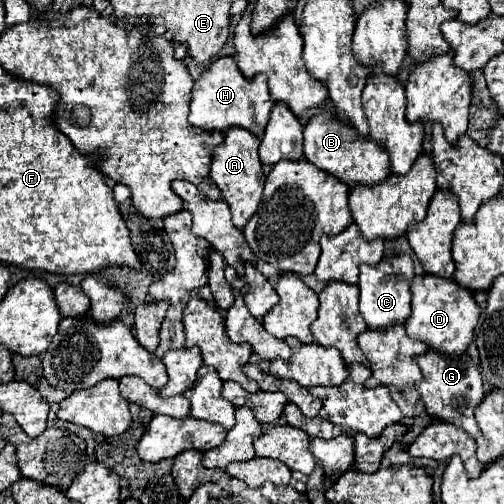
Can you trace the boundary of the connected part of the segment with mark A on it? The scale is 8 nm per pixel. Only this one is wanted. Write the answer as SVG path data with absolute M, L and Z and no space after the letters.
M229 128L225 134L225 140L221 146L213 148L211 152L211 178L219 186L223 200L229 204L231 214L233 214L233 224L241 230L247 220L253 216L261 202L261 192L263 192L263 182L265 182L265 172L261 168L261 160L257 154L259 148L259 138L253 136L251 132L245 132L245 128Z

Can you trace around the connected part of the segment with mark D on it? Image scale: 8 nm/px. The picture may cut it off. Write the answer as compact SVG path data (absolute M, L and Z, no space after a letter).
M419 274L411 280L411 316L405 326L411 338L425 340L425 344L441 354L461 354L473 340L473 330L479 320L479 306L473 292L455 284L453 278L439 278L433 274Z

